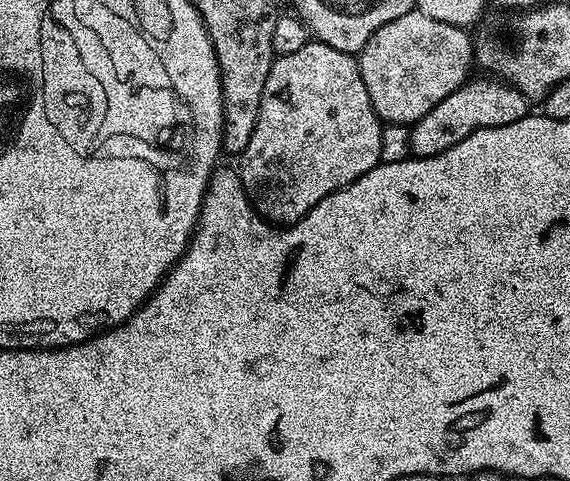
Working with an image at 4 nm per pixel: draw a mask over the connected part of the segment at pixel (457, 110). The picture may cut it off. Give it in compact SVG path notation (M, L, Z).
M484 77L467 81L410 127L410 153L414 157L436 156L459 144L479 128L507 126L529 114L529 101L520 91L506 81Z

